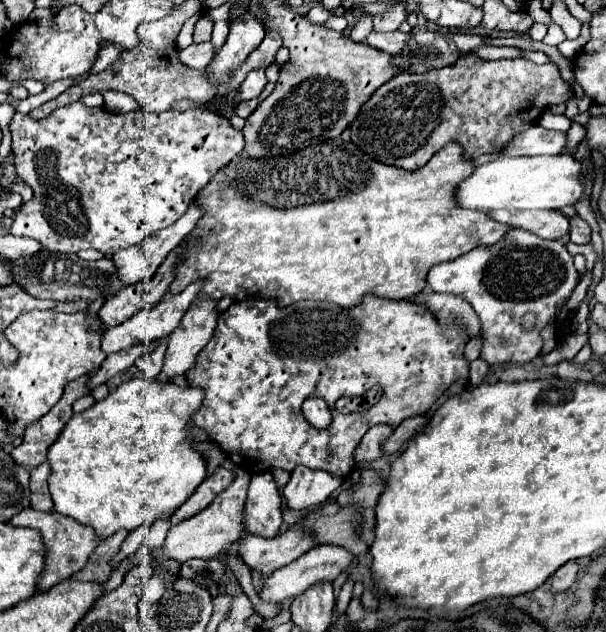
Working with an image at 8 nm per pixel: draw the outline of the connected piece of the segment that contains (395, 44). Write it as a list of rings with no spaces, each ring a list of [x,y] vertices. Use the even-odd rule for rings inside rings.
[[[370,32],[366,44],[378,48],[378,50],[384,50],[384,52],[390,52],[390,54],[400,54],[400,50],[404,50],[404,46],[408,44],[408,38],[410,38],[410,32],[404,34],[404,32],[384,32],[384,34],[378,34],[378,32]]]

